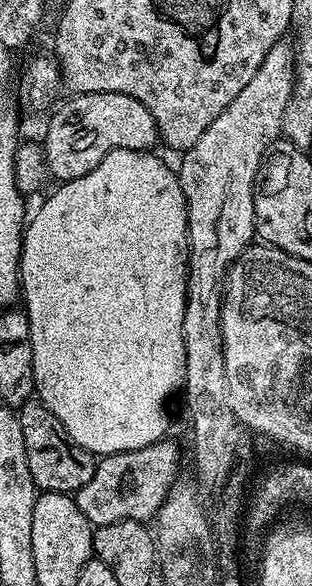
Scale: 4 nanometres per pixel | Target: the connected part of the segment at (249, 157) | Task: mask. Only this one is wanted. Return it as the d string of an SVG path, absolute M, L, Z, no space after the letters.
M280 42L273 46L273 50L269 50L269 54L265 54L265 62L261 62L261 66L257 70L257 74L253 74L253 78L245 85L245 90L241 90L241 94L237 94L237 98L233 98L233 102L229 102L229 106L225 106L225 110L221 110L221 114L217 114L217 118L213 118L213 122L209 126L209 130L205 130L205 134L201 134L201 138L197 138L197 142L193 142L193 146L182 153L180 164L177 164L177 175L179 185L185 194L185 206L187 207L187 301L185 302L185 318L183 319L183 341L185 342L185 374L183 375L183 387L181 389L181 397L187 403L187 416L191 419L191 436L195 439L193 451L199 457L199 472L202 472L203 482L207 485L213 485L223 480L224 472L231 463L231 455L234 454L237 447L237 423L233 416L233 410L229 406L226 398L227 383L225 382L225 354L223 353L223 339L221 338L221 302L223 301L223 280L227 276L231 264L242 254L242 252L251 247L256 239L255 235L255 194L257 191L257 181L261 176L261 169L265 164L265 157L268 155L269 147L267 143L270 140L280 139L283 130L283 111L291 97L291 91L295 85L295 50L290 43Z

